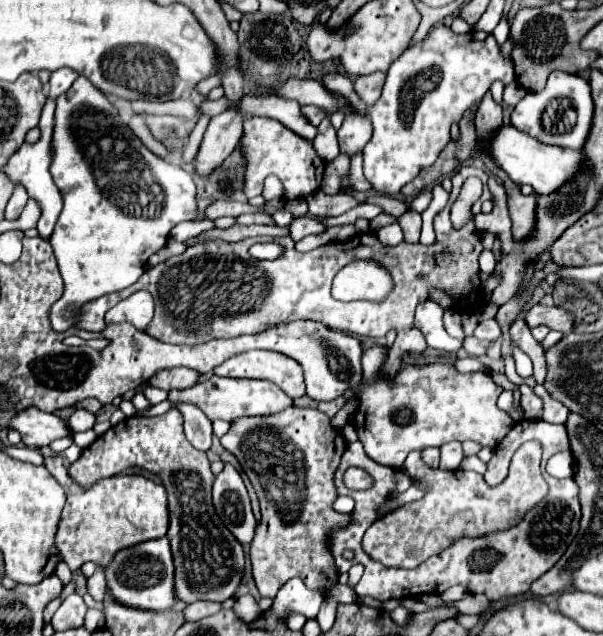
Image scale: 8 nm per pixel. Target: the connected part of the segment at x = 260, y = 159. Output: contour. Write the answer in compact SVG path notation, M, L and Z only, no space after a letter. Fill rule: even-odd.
M253 116L243 122L243 152L247 156L247 172L245 172L245 196L255 198L263 194L263 182L267 176L277 176L283 184L283 198L295 200L305 194L313 194L319 190L325 170L325 160L313 148L313 142L295 134L279 120Z

